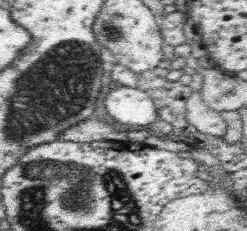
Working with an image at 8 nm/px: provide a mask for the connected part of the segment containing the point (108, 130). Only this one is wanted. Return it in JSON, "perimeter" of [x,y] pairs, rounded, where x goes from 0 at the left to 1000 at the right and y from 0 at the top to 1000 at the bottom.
{"perimeter":[[[340,519],[304,545],[275,554],[251,580],[255,610],[287,615],[385,615],[433,610],[445,619],[522,615],[506,571],[474,571],[474,554],[425,537],[425,528],[393,528],[393,519]]]}

